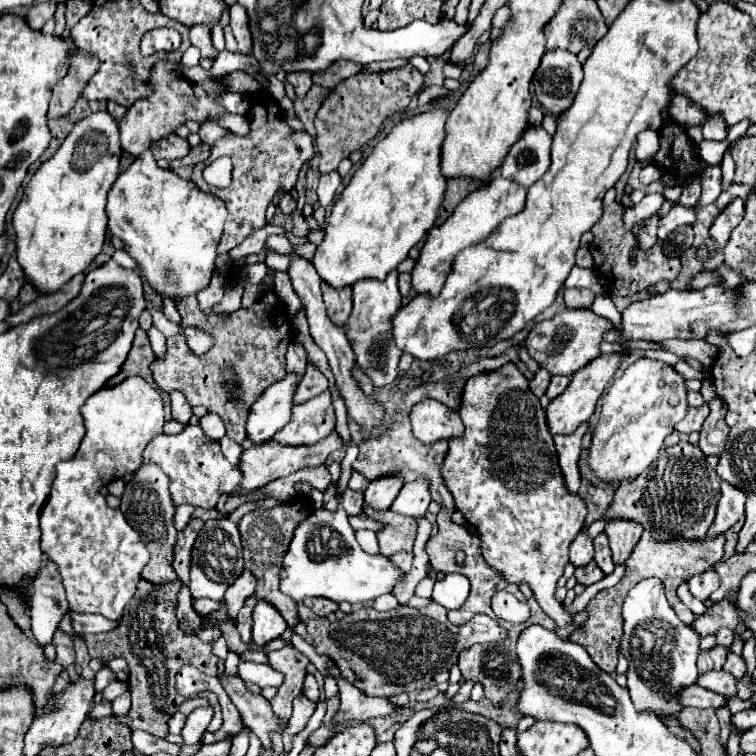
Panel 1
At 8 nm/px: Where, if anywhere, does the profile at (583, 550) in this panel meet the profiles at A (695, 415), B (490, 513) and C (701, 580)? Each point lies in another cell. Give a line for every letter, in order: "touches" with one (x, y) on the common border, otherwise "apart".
A: apart
B: touches (572, 541)
C: apart

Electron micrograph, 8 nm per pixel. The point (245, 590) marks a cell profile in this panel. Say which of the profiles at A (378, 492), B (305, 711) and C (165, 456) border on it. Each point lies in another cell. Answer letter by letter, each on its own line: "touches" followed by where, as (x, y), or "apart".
A: apart
B: apart
C: apart

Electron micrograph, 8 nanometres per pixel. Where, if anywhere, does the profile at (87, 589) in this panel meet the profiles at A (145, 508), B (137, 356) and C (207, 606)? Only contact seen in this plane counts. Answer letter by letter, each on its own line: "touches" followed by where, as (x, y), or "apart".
A: touches (140, 538)
B: touches (131, 376)
C: apart

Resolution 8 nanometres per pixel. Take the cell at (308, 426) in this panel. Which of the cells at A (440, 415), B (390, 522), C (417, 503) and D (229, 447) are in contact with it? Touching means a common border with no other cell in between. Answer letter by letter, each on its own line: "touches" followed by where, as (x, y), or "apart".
A: apart
B: apart
C: apart
D: apart

